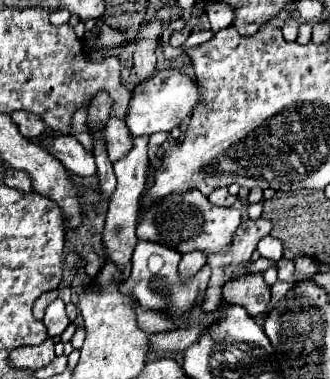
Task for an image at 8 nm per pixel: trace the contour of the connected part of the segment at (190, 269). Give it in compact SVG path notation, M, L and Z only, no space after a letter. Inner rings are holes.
M187 253L187 255L181 257L179 273L183 277L193 277L205 263L207 263L207 259L203 259L203 255L199 255L199 253Z

